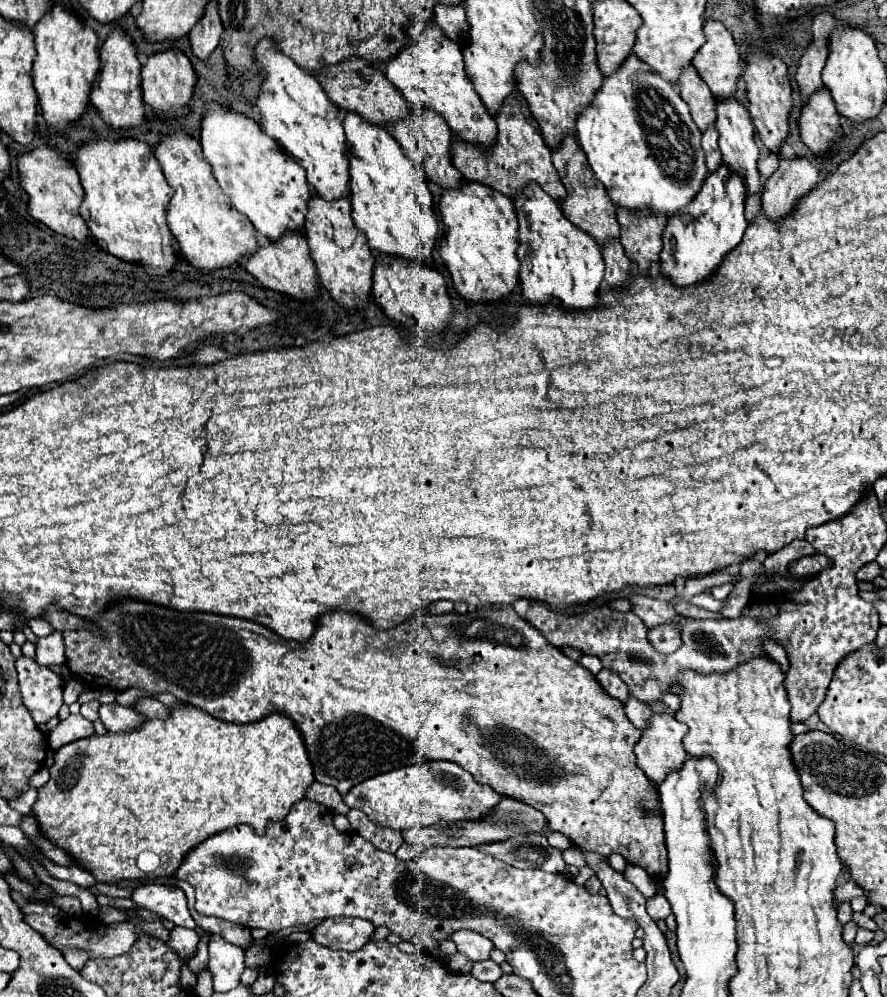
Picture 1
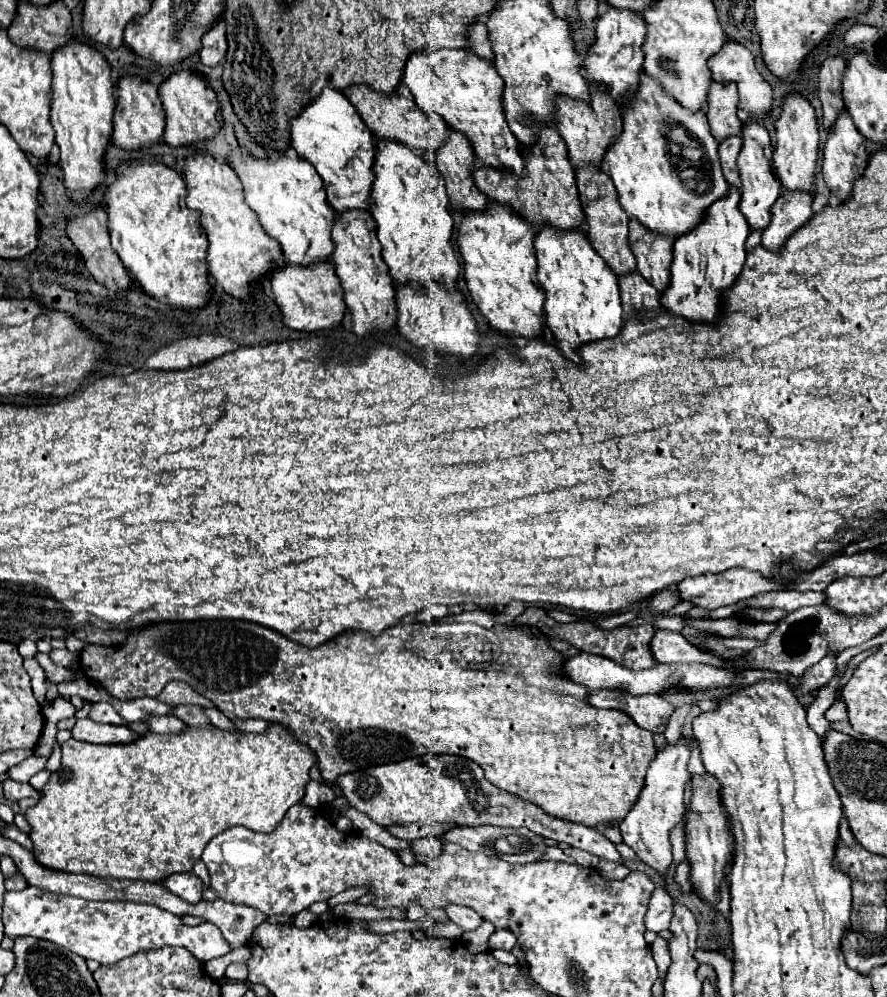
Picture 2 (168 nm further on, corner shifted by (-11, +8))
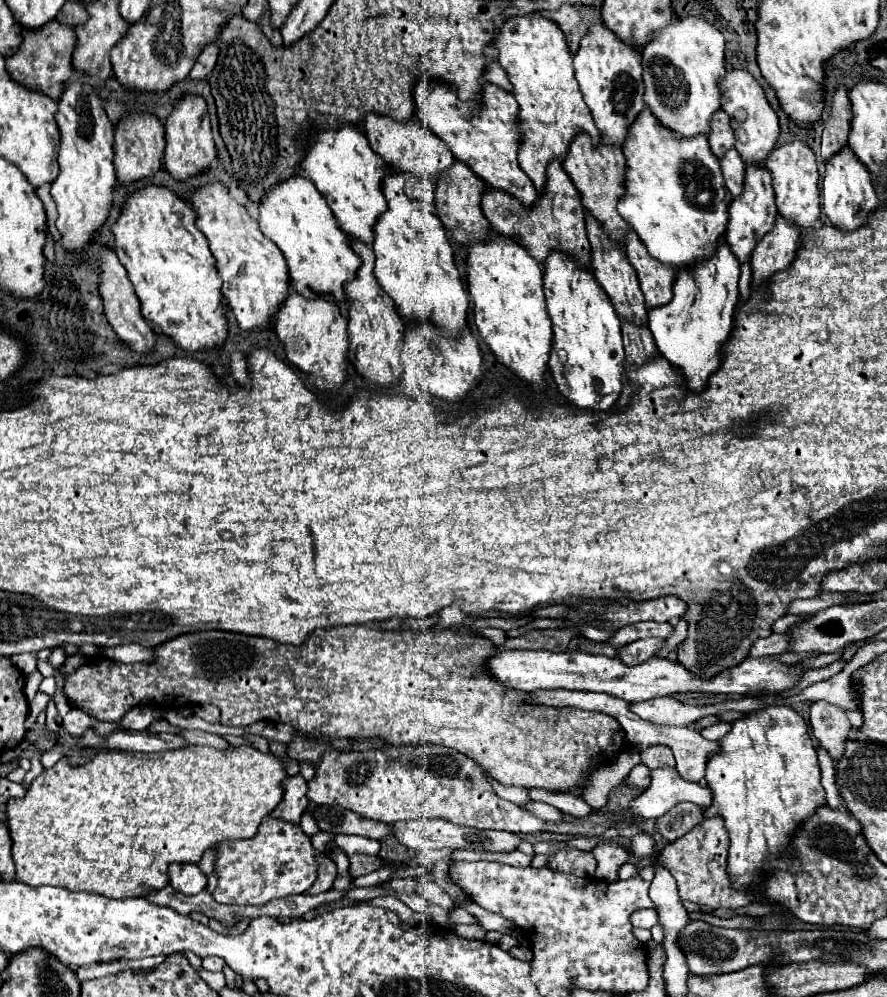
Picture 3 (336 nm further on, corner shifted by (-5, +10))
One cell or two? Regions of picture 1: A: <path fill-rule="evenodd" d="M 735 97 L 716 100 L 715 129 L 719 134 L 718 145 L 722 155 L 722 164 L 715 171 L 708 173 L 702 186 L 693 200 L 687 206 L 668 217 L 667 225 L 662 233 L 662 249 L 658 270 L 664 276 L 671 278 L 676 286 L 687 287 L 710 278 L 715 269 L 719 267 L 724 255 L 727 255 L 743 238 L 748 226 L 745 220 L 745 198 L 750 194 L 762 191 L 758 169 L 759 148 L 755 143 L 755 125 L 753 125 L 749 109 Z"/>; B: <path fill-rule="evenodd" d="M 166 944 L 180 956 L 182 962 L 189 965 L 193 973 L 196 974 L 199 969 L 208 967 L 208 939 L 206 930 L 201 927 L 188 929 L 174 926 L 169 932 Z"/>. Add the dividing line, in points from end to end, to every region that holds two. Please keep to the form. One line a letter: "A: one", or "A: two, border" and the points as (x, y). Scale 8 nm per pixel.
A: two, border (722, 163), (726, 163), (740, 175), (748, 194)
B: two, border (196, 929), (200, 939), (188, 963)

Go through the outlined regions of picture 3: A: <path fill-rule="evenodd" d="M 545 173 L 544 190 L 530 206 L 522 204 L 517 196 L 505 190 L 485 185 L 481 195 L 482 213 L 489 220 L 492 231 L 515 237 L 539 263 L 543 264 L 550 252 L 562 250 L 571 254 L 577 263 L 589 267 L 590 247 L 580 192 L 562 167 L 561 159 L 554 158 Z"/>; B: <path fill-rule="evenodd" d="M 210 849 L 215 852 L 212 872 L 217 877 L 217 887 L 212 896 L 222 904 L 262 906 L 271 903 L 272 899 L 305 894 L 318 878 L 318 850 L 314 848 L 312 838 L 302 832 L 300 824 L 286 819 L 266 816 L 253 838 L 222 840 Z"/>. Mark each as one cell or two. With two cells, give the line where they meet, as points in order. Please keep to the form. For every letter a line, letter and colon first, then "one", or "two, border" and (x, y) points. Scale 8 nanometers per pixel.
A: one
B: one

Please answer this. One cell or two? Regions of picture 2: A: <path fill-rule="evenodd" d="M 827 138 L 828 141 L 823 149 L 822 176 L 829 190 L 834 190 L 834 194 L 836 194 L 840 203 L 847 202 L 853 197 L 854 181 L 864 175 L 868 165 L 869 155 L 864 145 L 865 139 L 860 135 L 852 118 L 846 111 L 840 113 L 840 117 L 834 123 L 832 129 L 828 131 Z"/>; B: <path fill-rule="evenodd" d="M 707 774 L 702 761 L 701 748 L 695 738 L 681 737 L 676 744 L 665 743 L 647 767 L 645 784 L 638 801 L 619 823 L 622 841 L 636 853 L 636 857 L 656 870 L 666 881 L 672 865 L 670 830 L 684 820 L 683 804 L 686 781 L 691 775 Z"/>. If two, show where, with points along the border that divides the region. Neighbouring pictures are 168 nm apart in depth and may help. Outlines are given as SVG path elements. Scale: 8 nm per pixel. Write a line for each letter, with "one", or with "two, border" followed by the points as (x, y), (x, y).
A: one
B: two, border (690, 738), (688, 740), (688, 746), (691, 751), (688, 759), (688, 771), (691, 774)

